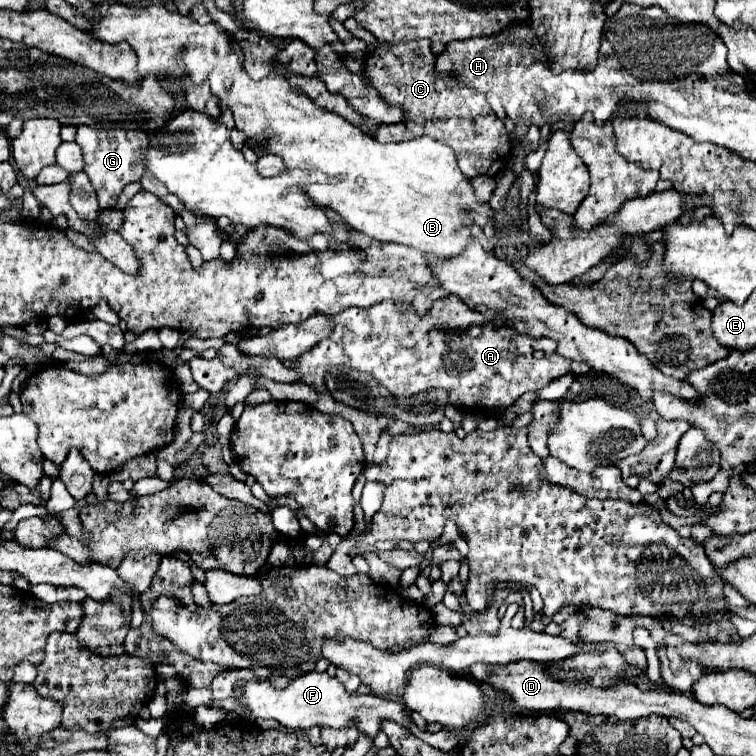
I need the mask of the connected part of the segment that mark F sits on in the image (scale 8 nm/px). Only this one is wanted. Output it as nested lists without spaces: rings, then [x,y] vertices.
[[[308,673],[300,675],[296,681],[292,681],[286,689],[274,689],[268,681],[262,683],[248,683],[244,681],[242,685],[242,697],[238,699],[244,703],[250,713],[246,719],[256,721],[256,719],[276,719],[280,725],[288,729],[310,729],[310,727],[356,727],[362,735],[374,739],[380,733],[382,721],[394,721],[402,725],[404,729],[410,731],[410,713],[404,707],[404,703],[396,699],[386,699],[378,695],[360,695],[360,693],[350,693],[340,685],[336,677],[330,677],[328,673]]]

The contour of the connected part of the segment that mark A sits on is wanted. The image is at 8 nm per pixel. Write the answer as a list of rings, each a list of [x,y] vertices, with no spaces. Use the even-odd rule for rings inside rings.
[[[444,297],[434,303],[432,311],[426,317],[418,317],[410,307],[406,313],[396,313],[396,305],[392,301],[382,301],[368,309],[350,307],[338,315],[330,317],[336,327],[332,327],[332,335],[322,339],[296,359],[296,371],[300,371],[304,383],[312,385],[318,391],[326,391],[324,373],[332,367],[352,367],[358,371],[368,371],[374,379],[390,389],[396,397],[410,397],[430,387],[450,389],[450,405],[460,405],[468,409],[486,409],[486,411],[502,411],[510,407],[520,395],[526,391],[542,389],[550,381],[570,371],[572,361],[556,355],[556,343],[552,339],[530,339],[526,335],[516,333],[512,327],[502,325],[498,319],[490,323],[482,313],[472,311],[458,297]],[[534,351],[544,351],[542,359],[534,357]]]

